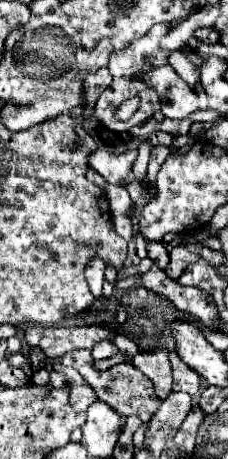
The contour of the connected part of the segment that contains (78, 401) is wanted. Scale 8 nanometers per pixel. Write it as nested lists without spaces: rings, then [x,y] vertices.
[[[59,362],[54,363],[53,369],[64,377],[65,384],[70,389],[69,402],[77,412],[86,411],[93,402],[98,400],[96,393],[75,369],[64,367]]]

